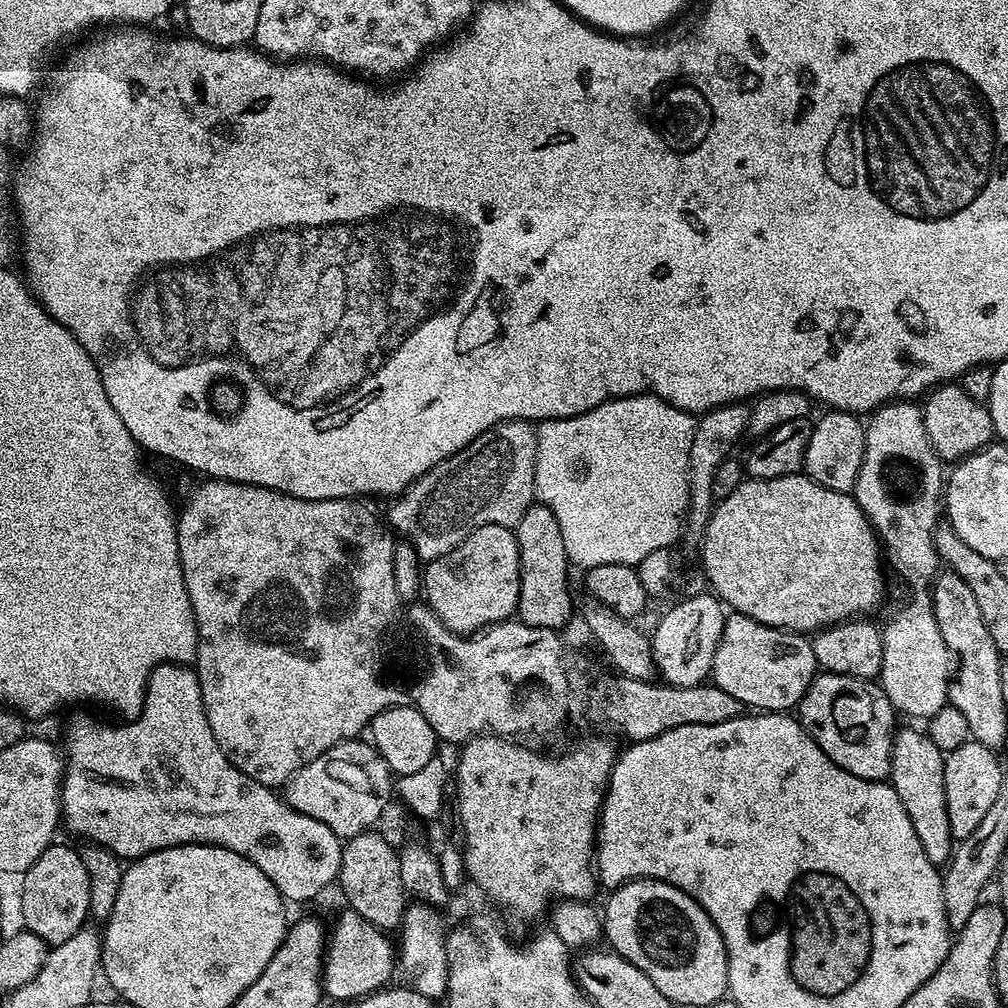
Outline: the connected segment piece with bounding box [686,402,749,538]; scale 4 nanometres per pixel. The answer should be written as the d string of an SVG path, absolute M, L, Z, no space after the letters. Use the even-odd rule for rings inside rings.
M733 402L730 404L723 404L721 408L712 408L709 412L703 413L696 421L696 429L694 430L694 442L690 442L690 466L688 467L688 481L690 482L690 502L688 503L688 515L686 517L686 532L687 535L696 536L696 538L703 537L706 526L708 525L708 519L712 517L712 509L714 507L714 501L712 495L714 494L714 473L718 471L718 466L722 466L724 460L729 459L733 455L732 447L739 442L740 439L745 439L748 430L748 409L749 405L744 402Z

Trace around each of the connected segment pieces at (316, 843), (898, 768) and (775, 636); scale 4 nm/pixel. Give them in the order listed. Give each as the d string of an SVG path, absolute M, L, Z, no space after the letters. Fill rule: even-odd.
M175 662L160 664L152 671L152 679L149 680L148 689L144 695L144 709L140 715L135 720L119 723L99 724L96 720L72 720L68 724L68 733L64 736L62 748L66 753L66 763L64 779L60 785L60 814L63 827L65 829L68 827L74 835L81 836L81 841L101 844L124 862L141 860L143 856L151 852L183 844L217 844L219 848L225 848L234 854L242 854L242 858L254 862L254 866L258 866L258 870L262 870L266 874L266 878L270 878L270 882L274 882L274 886L288 902L312 900L331 880L333 883L339 877L341 837L334 835L330 826L326 826L306 814L298 814L298 810L289 806L273 789L268 788L262 782L254 782L254 778L242 774L242 770L235 768L226 758L226 754L222 754L218 742L214 742L214 734L210 730L210 722L206 718L200 680L196 676L195 667Z
M901 727L892 739L892 775L890 783L893 790L902 798L910 822L914 822L914 834L926 850L926 858L937 866L943 865L952 855L954 841L950 830L949 815L946 814L946 790L944 789L944 758L938 746L929 738L927 731Z
M732 612L725 619L710 680L738 698L745 709L787 713L799 705L817 675L818 665L807 635L766 626L741 612Z

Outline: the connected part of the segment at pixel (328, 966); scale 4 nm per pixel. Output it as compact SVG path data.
M351 910L344 913L333 922L326 936L326 951L324 953L324 974L322 977L322 992L332 1000L351 1002L369 996L371 992L379 992L389 983L392 971L398 968L398 952L387 940L385 933L375 928L366 918Z

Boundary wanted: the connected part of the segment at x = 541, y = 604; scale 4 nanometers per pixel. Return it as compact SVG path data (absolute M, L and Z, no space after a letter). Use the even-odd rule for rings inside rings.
M534 502L526 510L526 514L522 514L514 531L520 559L520 597L516 607L518 618L526 626L553 630L563 629L563 624L572 616L572 592L568 589L570 565L566 546L562 546L562 530L558 530L558 518L554 518L554 514L550 514L550 510L545 504Z

